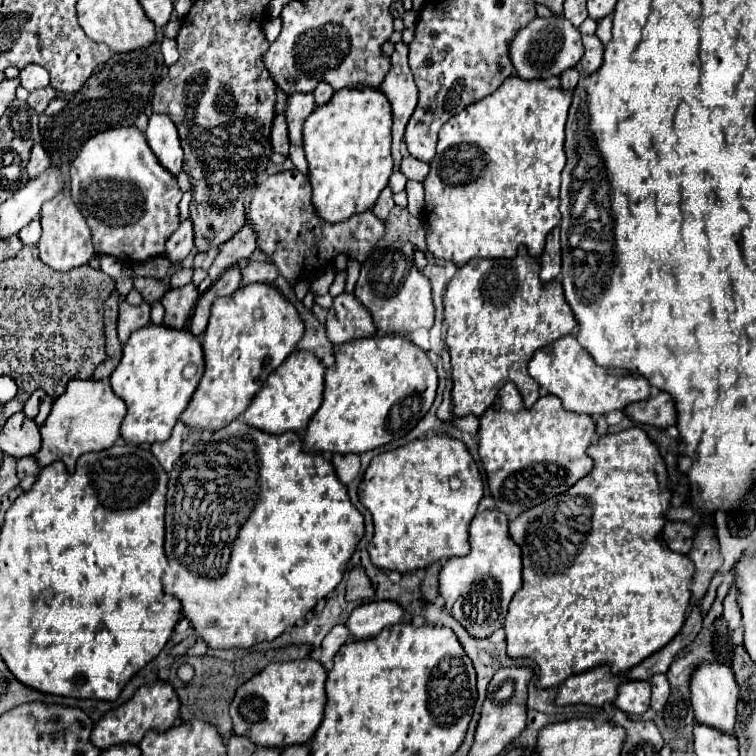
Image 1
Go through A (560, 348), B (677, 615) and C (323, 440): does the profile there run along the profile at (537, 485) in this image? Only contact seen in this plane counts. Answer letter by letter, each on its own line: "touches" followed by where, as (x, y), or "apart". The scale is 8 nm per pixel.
A: touches (567, 409)
B: touches (571, 485)
C: apart

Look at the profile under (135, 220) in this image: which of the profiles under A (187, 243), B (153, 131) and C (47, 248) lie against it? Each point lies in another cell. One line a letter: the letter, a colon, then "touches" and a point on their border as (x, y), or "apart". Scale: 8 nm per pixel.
A: touches (169, 237)
B: touches (157, 158)
C: touches (85, 220)

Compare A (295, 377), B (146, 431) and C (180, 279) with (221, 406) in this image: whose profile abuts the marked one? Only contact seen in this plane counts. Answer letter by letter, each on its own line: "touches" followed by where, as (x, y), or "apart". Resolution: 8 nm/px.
A: touches (263, 383)
B: touches (199, 379)
C: apart

